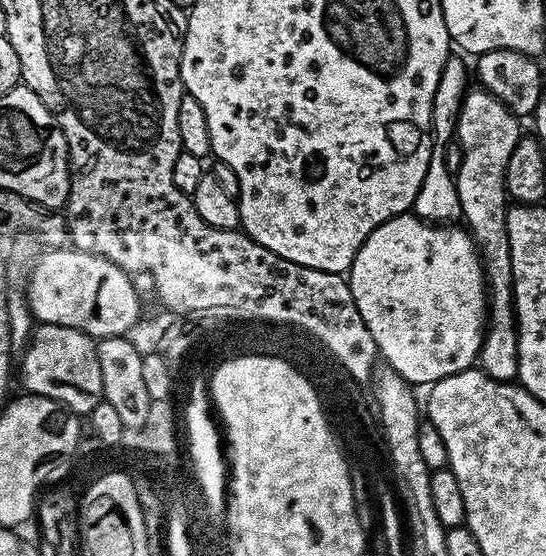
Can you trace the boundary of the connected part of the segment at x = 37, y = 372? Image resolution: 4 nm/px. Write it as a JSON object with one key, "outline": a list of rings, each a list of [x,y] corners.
{"outline":[[[39,324],[31,333],[31,340],[27,348],[21,353],[20,362],[17,364],[17,380],[23,383],[22,391],[32,396],[44,396],[56,400],[58,404],[68,408],[76,414],[90,414],[93,406],[104,403],[103,383],[101,382],[101,362],[97,358],[97,344],[92,337],[81,330],[73,330],[69,326],[56,324]]]}

